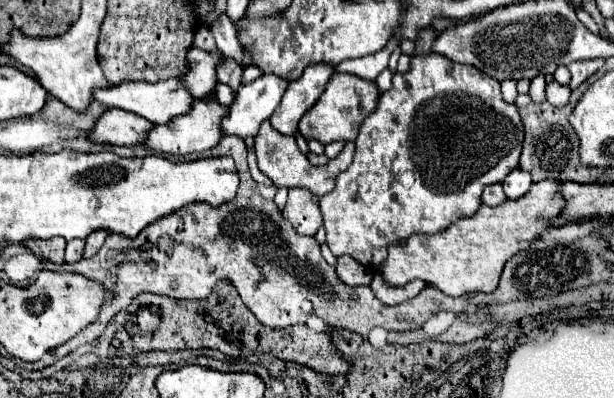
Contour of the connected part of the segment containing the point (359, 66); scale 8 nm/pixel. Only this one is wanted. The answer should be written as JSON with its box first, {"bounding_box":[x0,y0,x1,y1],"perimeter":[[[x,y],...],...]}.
{"bounding_box":[338,36,400,80],"perimeter":[[[394,36],[388,46],[384,46],[378,54],[374,56],[366,56],[366,58],[360,58],[360,60],[350,60],[350,62],[340,62],[338,64],[338,70],[340,72],[348,72],[348,74],[354,74],[354,76],[360,76],[364,80],[374,80],[386,66],[388,66],[388,58],[392,54],[392,50],[396,50],[400,44],[400,40]]]}

